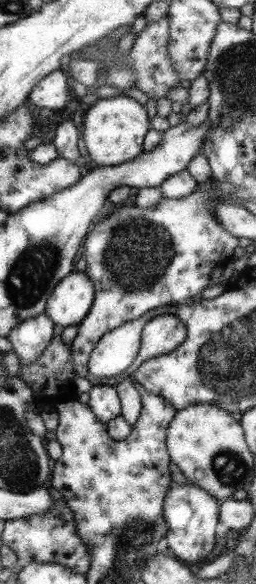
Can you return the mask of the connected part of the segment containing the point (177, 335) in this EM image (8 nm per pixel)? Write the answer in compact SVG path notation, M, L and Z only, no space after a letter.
M211 179L209 182L199 184L196 190L184 197L166 198L158 205L152 207L121 206L114 208L104 221L96 224L94 231L86 237L86 248L83 256L86 257L88 267L86 275L93 279L96 286L96 297L93 307L90 309L82 323L78 325L77 335L72 341L70 348L74 374L84 377L87 381L96 385L118 386L122 381L132 376L147 359L158 357L174 351L187 336L187 328L184 323L172 315L162 315L152 318L142 329L140 337L139 353L127 372L120 373L115 377L95 377L88 372L88 363L95 348L95 344L109 331L120 327L123 323L142 317L144 313L162 306L172 306L190 302L196 295L200 295L212 284L211 275L217 267L224 267L234 259L234 251L239 246L239 240L228 233L220 222L215 218L213 209L219 203L235 203L233 200L225 200L215 191L230 191L240 195L230 184Z

